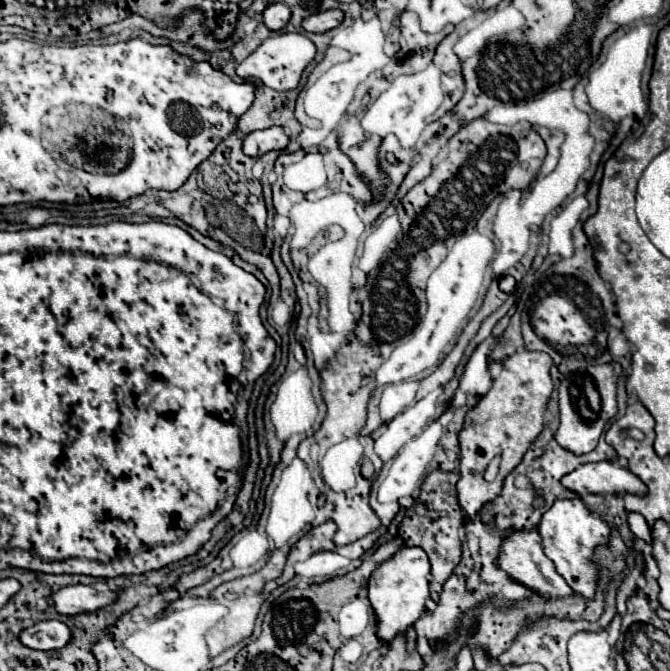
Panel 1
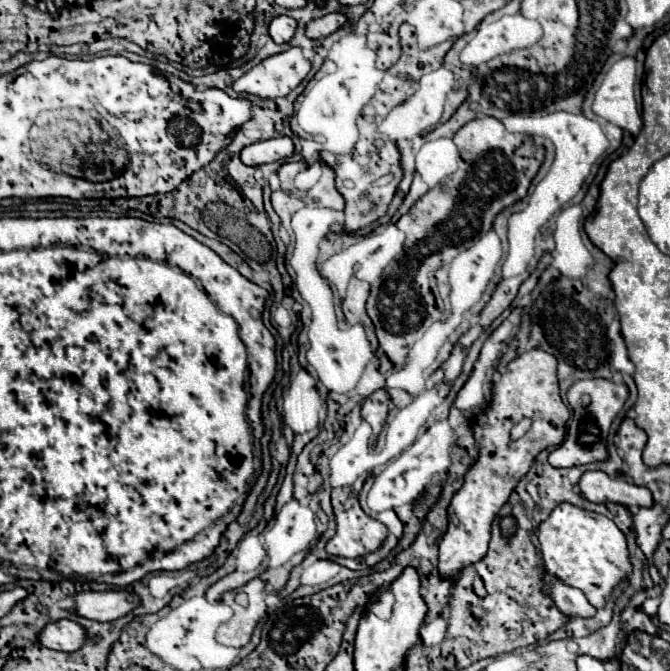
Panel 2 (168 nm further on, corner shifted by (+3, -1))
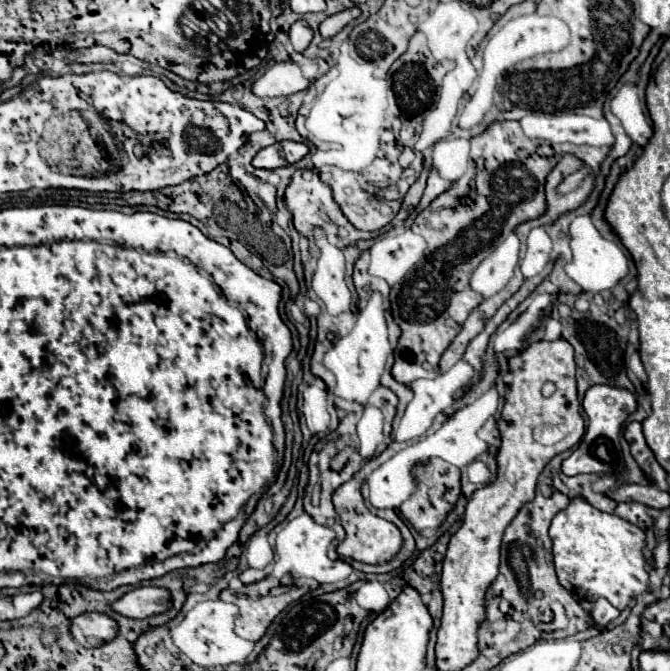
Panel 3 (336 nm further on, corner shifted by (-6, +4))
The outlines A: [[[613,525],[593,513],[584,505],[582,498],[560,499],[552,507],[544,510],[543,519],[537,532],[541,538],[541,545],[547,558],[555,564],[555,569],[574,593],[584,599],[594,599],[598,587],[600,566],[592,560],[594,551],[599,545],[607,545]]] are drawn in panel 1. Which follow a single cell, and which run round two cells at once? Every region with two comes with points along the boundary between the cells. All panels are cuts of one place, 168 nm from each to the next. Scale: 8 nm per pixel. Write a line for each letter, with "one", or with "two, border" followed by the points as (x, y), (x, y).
A: one

